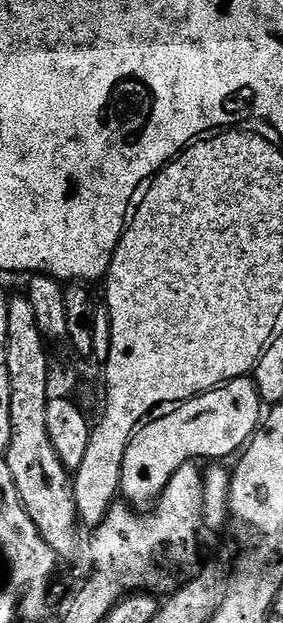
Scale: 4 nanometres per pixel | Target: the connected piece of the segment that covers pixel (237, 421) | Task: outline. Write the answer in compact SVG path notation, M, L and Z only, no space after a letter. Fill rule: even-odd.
M223 385L213 391L205 391L204 394L187 399L185 403L179 403L173 409L162 413L167 415L159 414L154 417L159 419L151 418L143 422L131 434L122 462L120 488L129 506L135 509L153 507L162 490L168 485L172 473L176 473L180 465L203 461L202 459L226 461L222 459L228 458L229 455L237 456L253 439L264 418L263 404L258 401L230 403L230 390L229 386Z

